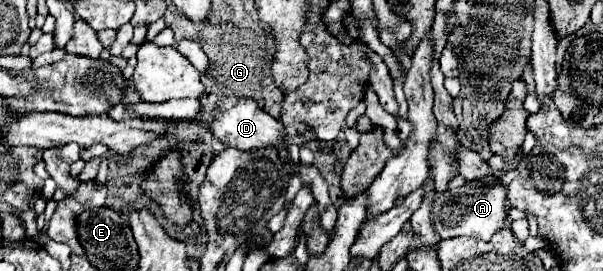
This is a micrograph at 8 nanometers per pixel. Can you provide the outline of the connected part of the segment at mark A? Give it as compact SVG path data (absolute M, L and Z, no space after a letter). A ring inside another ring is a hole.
M493 177L467 183L459 189L449 189L435 197L437 199L433 201L431 221L441 239L467 235L467 237L475 237L479 241L489 241L491 235L505 225L507 189L503 185L493 185Z

